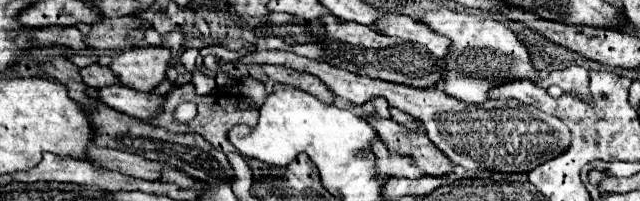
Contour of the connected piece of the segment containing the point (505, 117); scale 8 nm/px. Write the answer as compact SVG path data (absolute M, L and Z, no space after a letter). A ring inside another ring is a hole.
M265 50L253 52L239 60L241 64L279 64L297 72L309 72L325 82L343 100L361 106L369 98L383 96L389 106L395 106L425 124L431 142L453 162L465 170L491 172L531 172L549 158L561 154L569 146L569 128L555 116L543 114L535 106L517 104L517 100L485 100L483 104L467 104L435 90L411 90L411 86L395 86L393 82L379 82L367 76L357 76L347 70L329 66L327 62L309 60L293 52Z

